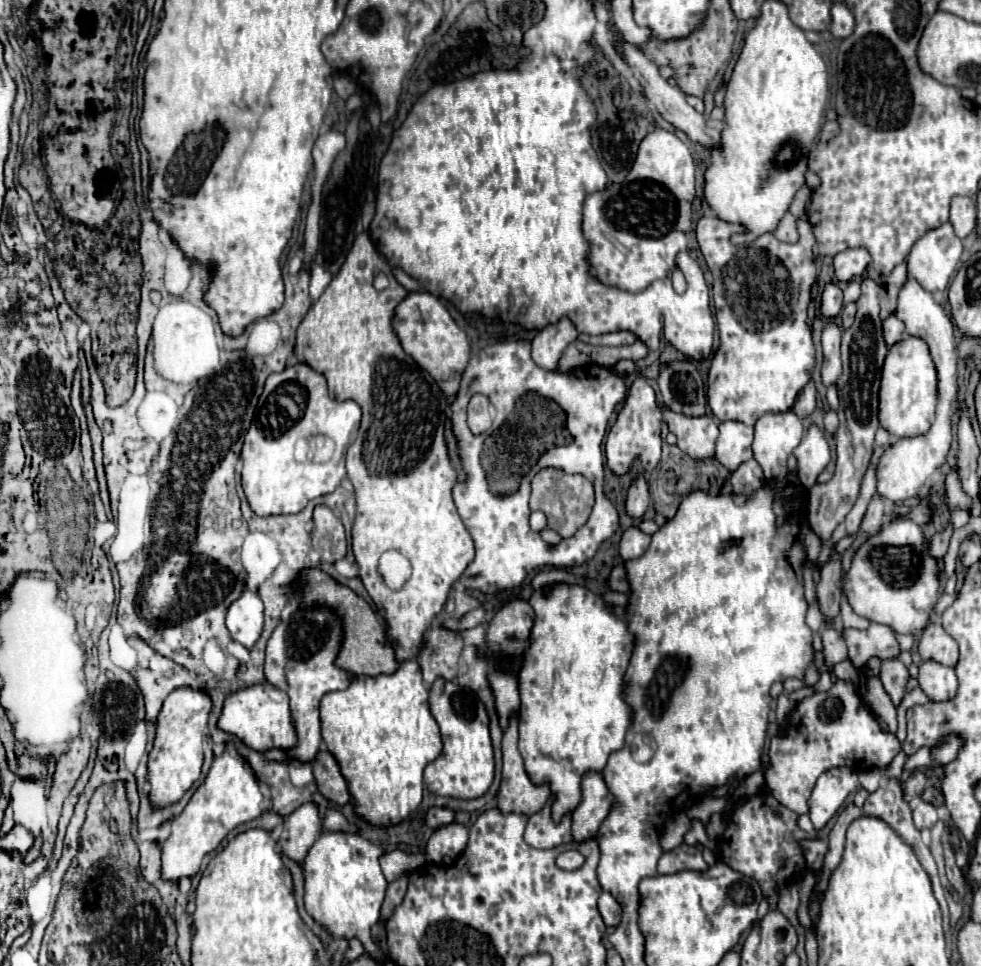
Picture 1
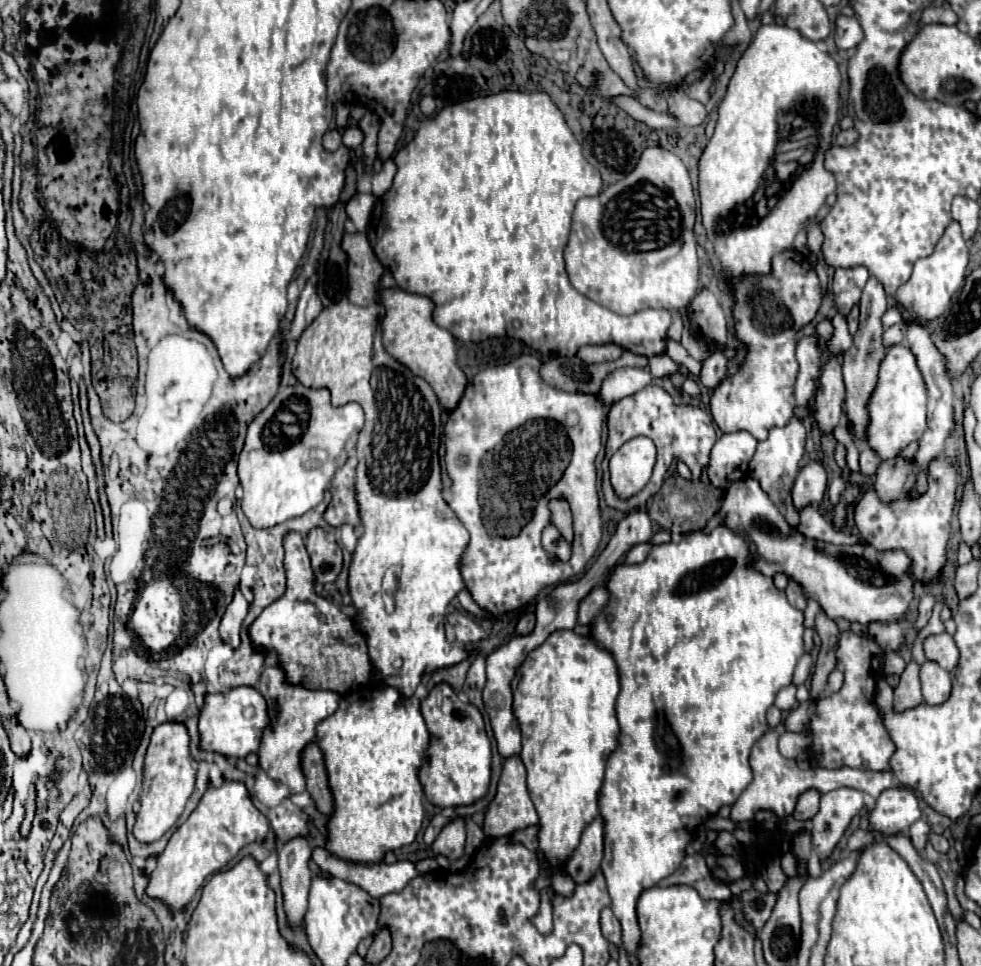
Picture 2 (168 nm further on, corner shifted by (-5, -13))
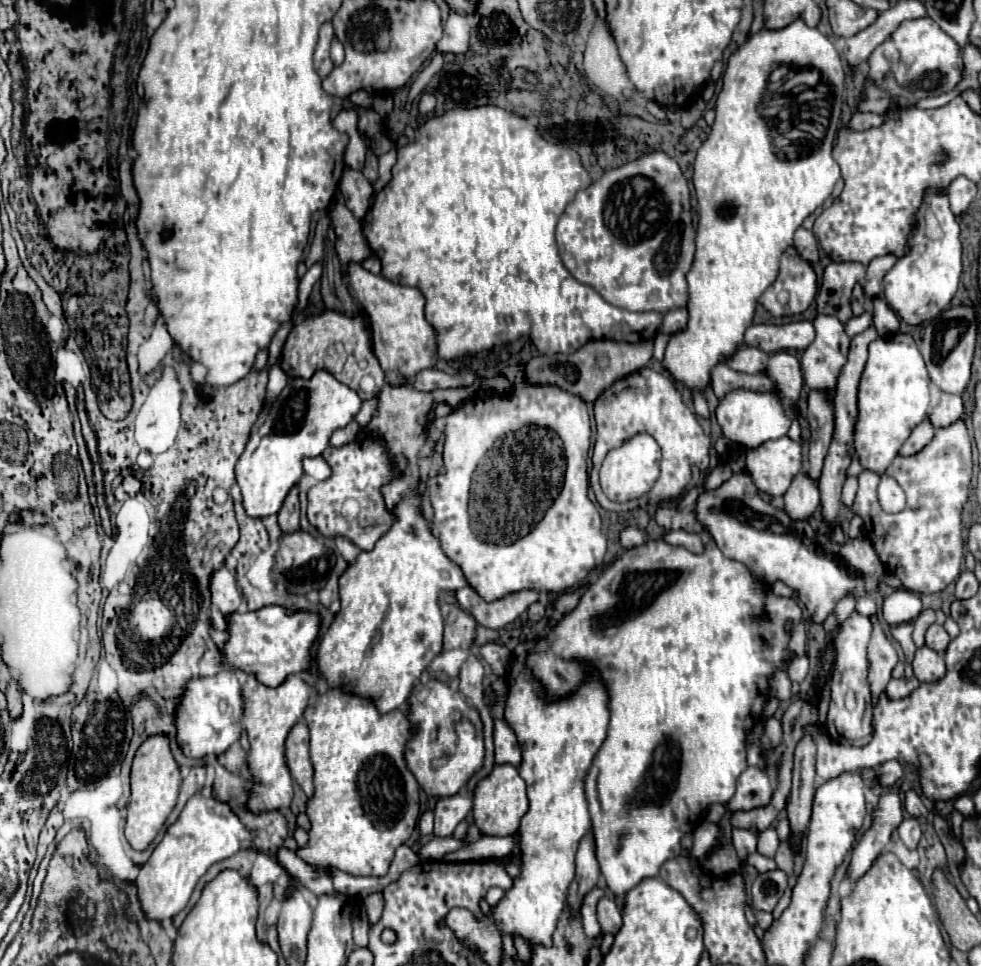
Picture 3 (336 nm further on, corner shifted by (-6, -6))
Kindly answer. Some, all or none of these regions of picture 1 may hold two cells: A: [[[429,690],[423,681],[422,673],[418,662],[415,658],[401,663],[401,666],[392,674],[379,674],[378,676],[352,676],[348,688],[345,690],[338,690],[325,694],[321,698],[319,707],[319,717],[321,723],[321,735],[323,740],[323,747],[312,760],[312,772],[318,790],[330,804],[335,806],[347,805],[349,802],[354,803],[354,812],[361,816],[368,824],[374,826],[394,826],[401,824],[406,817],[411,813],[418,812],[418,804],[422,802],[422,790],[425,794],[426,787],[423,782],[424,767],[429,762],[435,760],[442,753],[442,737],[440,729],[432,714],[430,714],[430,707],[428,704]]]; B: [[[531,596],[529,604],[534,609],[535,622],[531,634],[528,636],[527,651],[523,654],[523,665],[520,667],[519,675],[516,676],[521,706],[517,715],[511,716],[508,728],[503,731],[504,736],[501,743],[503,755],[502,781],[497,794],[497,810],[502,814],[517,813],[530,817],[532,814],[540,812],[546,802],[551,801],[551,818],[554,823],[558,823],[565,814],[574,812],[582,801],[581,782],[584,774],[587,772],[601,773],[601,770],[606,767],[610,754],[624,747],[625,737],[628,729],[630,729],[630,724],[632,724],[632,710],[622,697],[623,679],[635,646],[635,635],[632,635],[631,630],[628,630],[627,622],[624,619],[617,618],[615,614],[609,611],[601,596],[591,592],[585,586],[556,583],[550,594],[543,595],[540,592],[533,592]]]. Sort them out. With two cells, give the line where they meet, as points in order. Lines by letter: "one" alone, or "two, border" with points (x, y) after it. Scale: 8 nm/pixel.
A: two, border (322, 747), (335, 759), (347, 785), (351, 801)
B: two, border (517, 715), (518, 751), (525, 772), (533, 783), (544, 784), (547, 787), (550, 800)

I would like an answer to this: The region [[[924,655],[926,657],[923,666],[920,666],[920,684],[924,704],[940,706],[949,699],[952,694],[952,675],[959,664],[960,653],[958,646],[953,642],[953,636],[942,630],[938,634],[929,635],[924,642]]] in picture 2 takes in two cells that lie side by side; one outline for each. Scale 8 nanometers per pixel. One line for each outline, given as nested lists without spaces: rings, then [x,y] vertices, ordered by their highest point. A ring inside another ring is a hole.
[[[942,630],[925,639],[924,655],[926,660],[937,663],[947,672],[953,672],[959,664],[960,653],[958,646],[953,642],[953,636]]]
[[[933,661],[920,666],[920,684],[924,704],[940,706],[952,694],[952,675]]]

